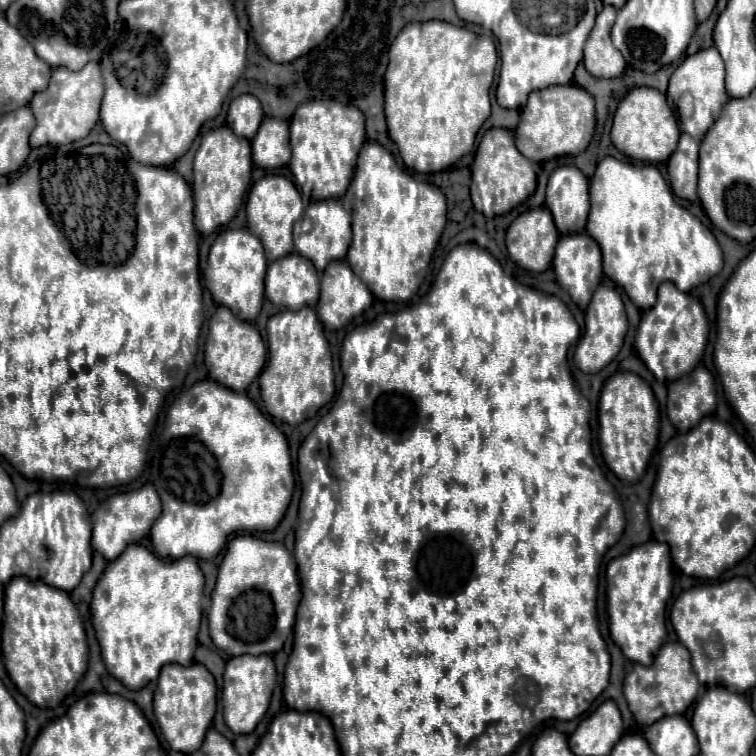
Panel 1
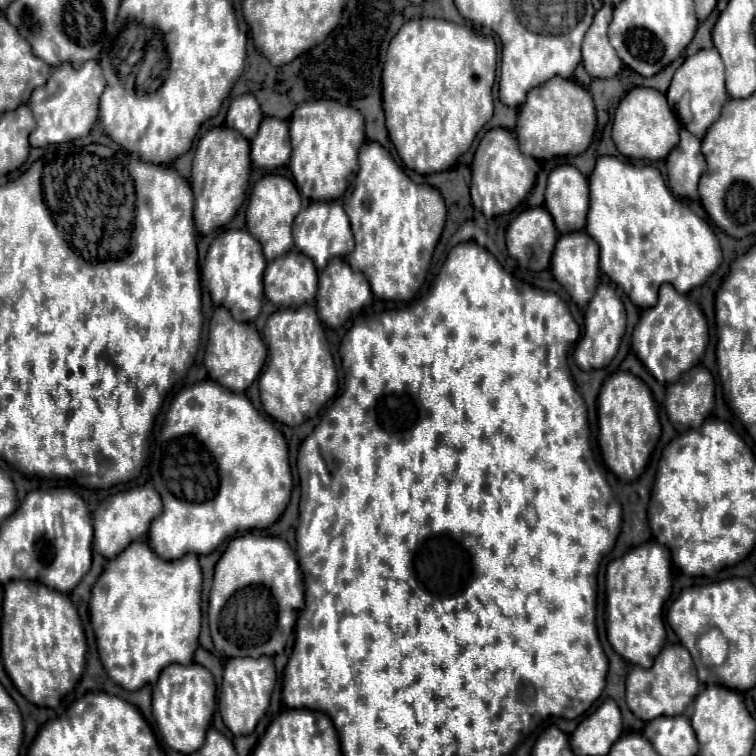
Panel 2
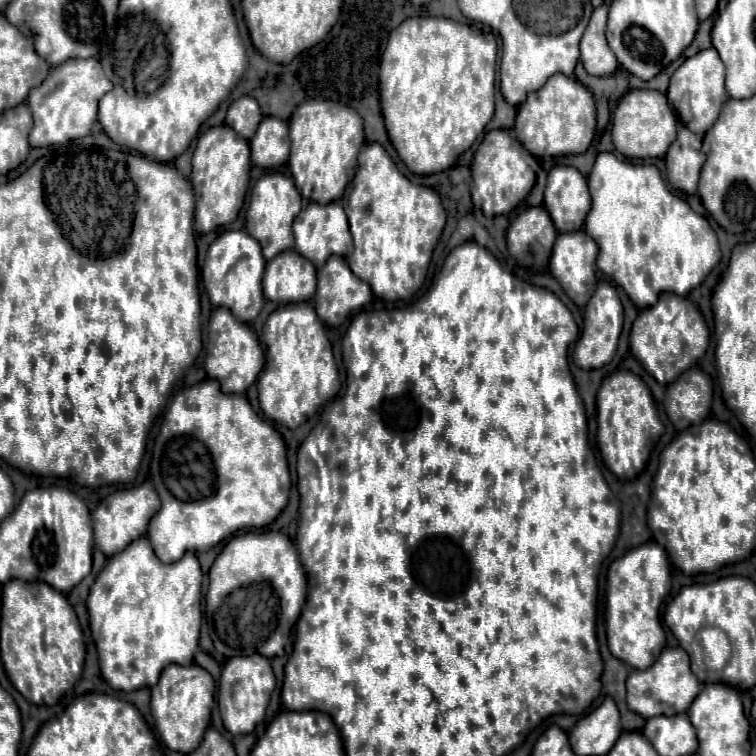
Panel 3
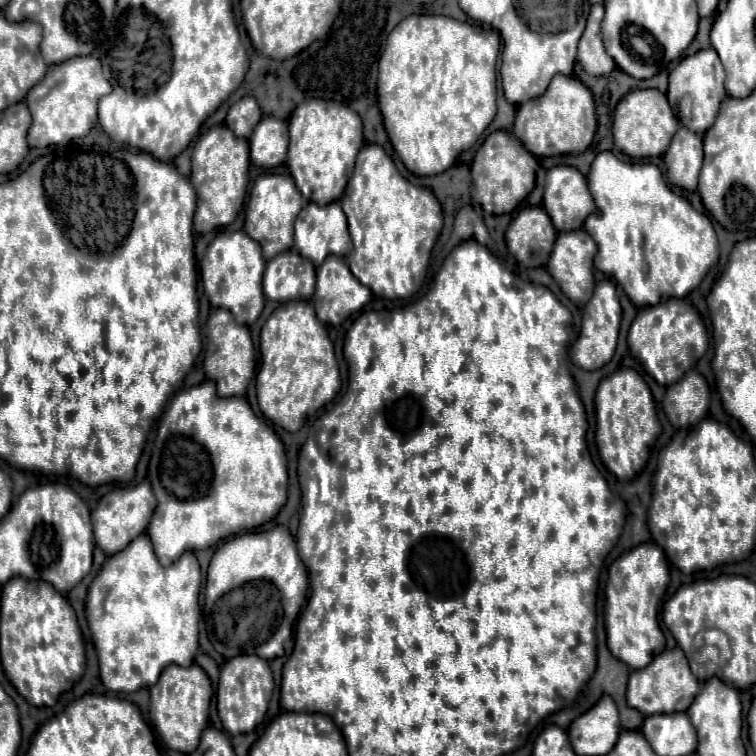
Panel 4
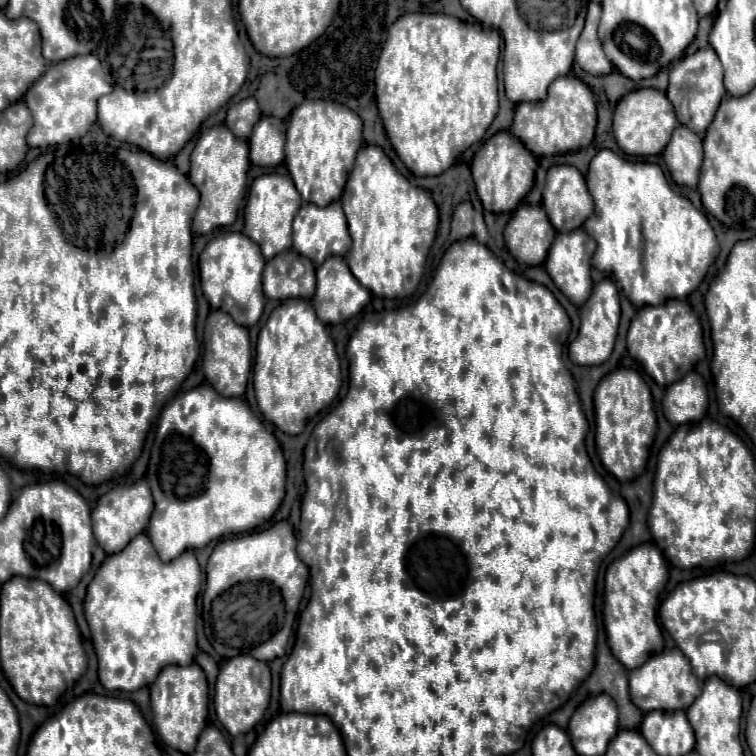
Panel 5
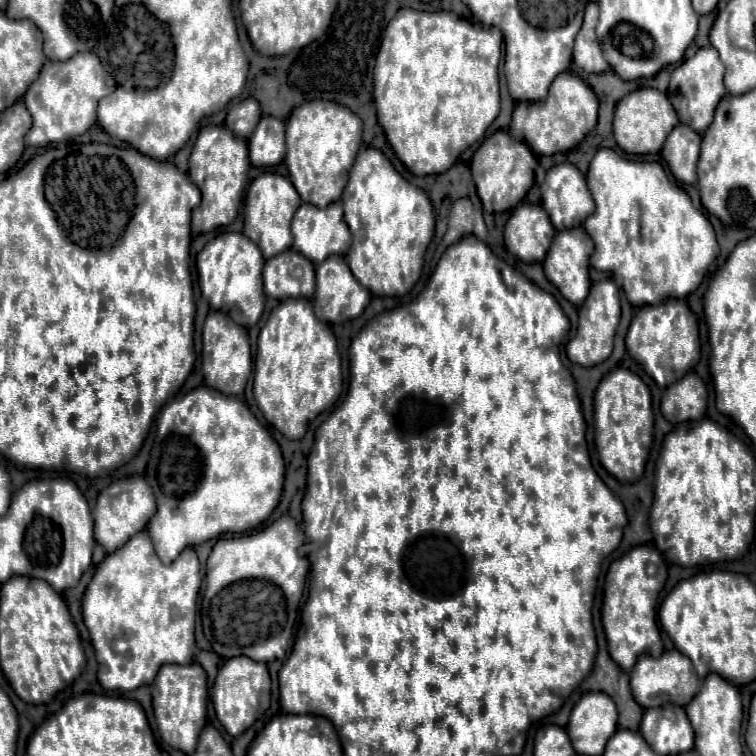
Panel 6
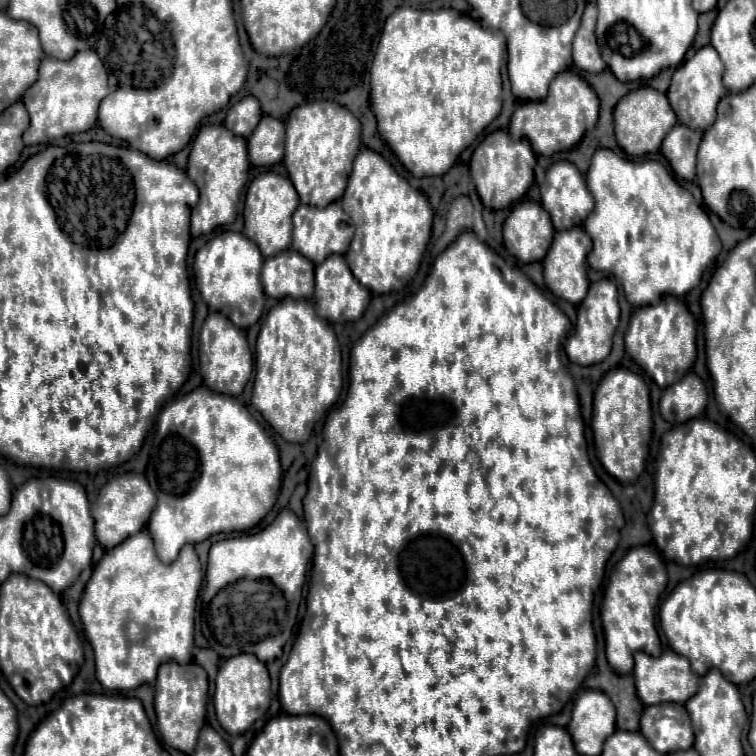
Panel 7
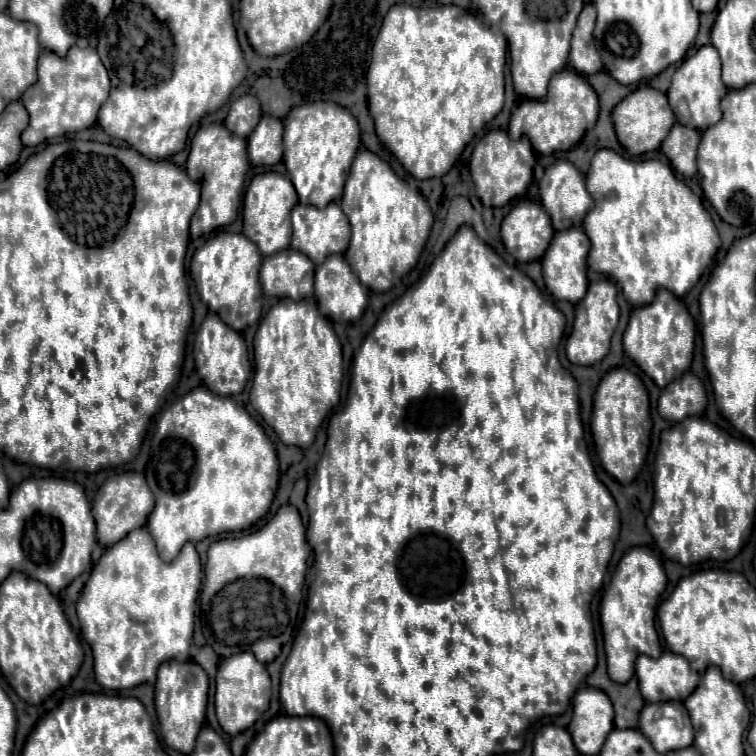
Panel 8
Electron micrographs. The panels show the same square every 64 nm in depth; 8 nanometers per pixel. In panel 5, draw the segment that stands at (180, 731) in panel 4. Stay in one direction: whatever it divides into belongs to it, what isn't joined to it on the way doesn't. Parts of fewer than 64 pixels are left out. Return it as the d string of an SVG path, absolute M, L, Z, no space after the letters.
M198 664L164 668L150 686L150 704L160 740L182 754L192 754L208 718L208 682L204 670Z

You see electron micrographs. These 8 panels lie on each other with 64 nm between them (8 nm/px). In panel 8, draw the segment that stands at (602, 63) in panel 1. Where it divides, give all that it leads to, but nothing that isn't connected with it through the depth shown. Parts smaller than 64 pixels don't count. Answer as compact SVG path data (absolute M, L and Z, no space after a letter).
M586 4L582 14L578 16L576 28L572 32L572 48L570 48L570 66L584 74L596 74L602 70L600 56L592 44L592 30L596 22L596 10L592 4Z

